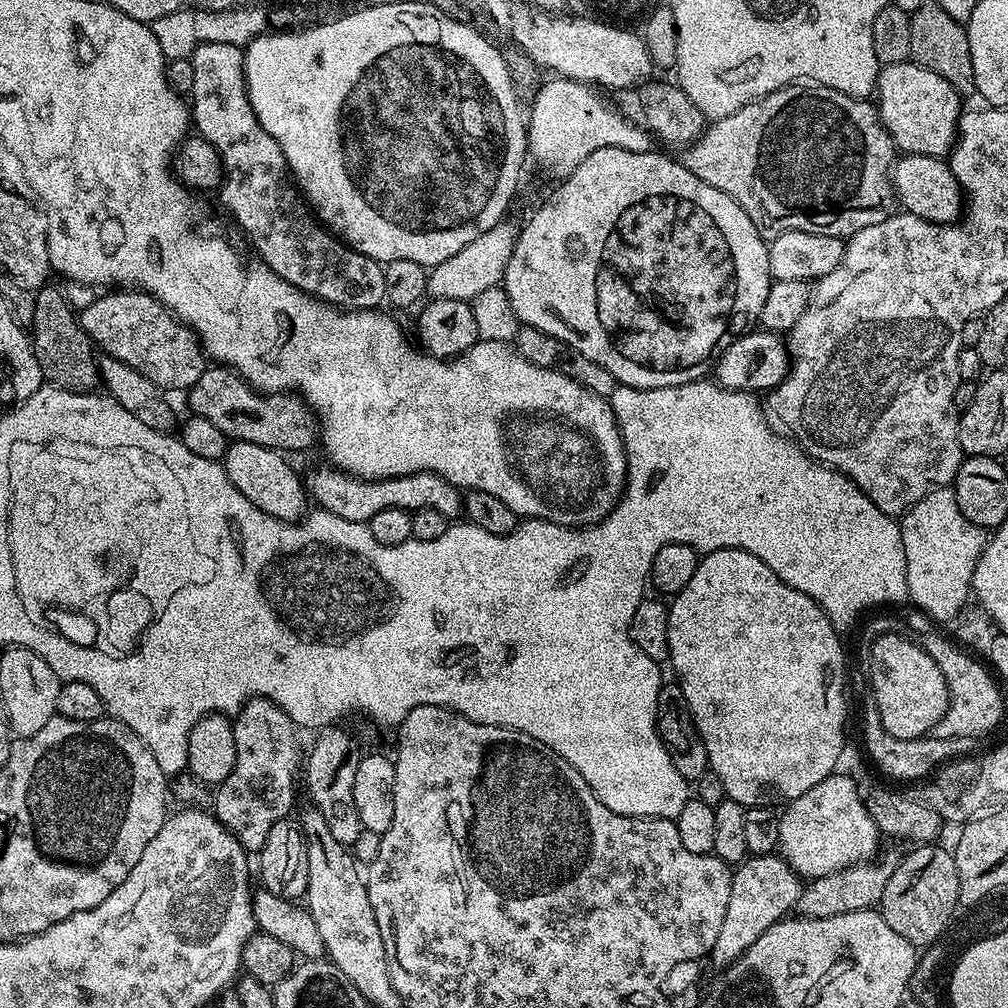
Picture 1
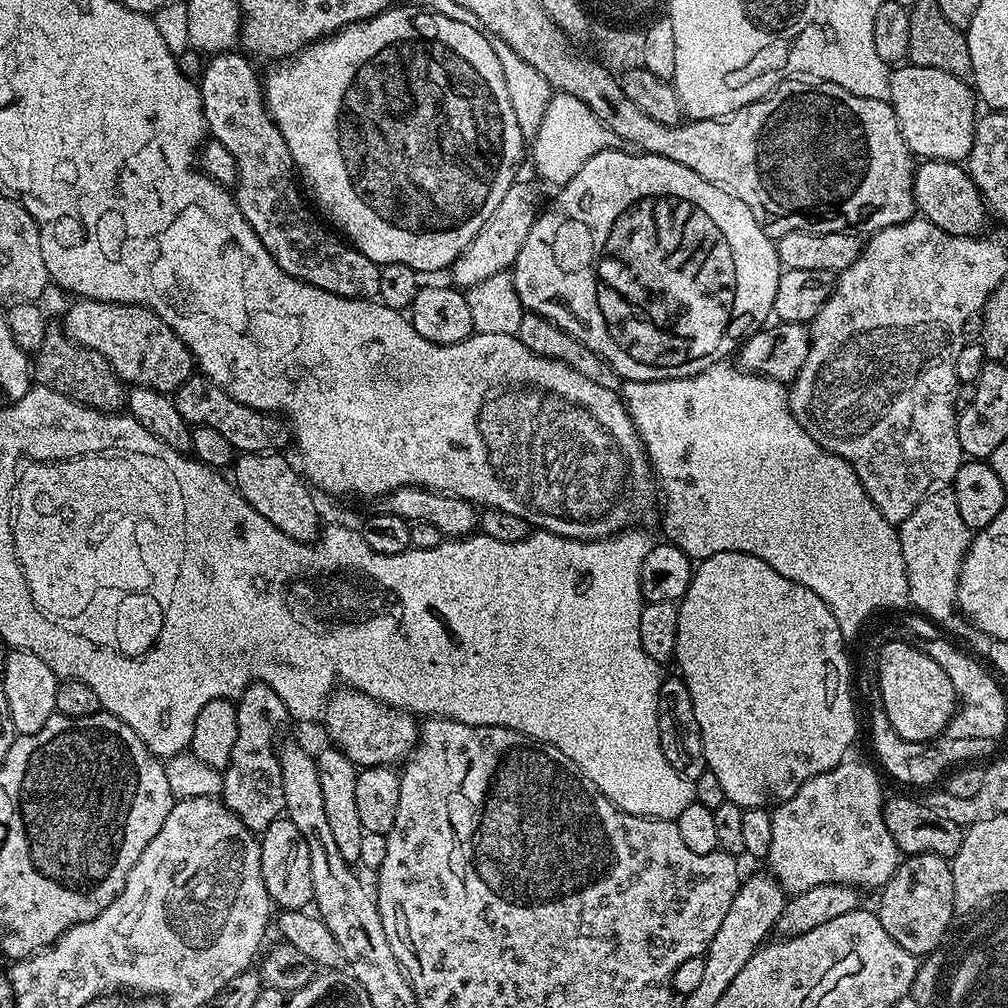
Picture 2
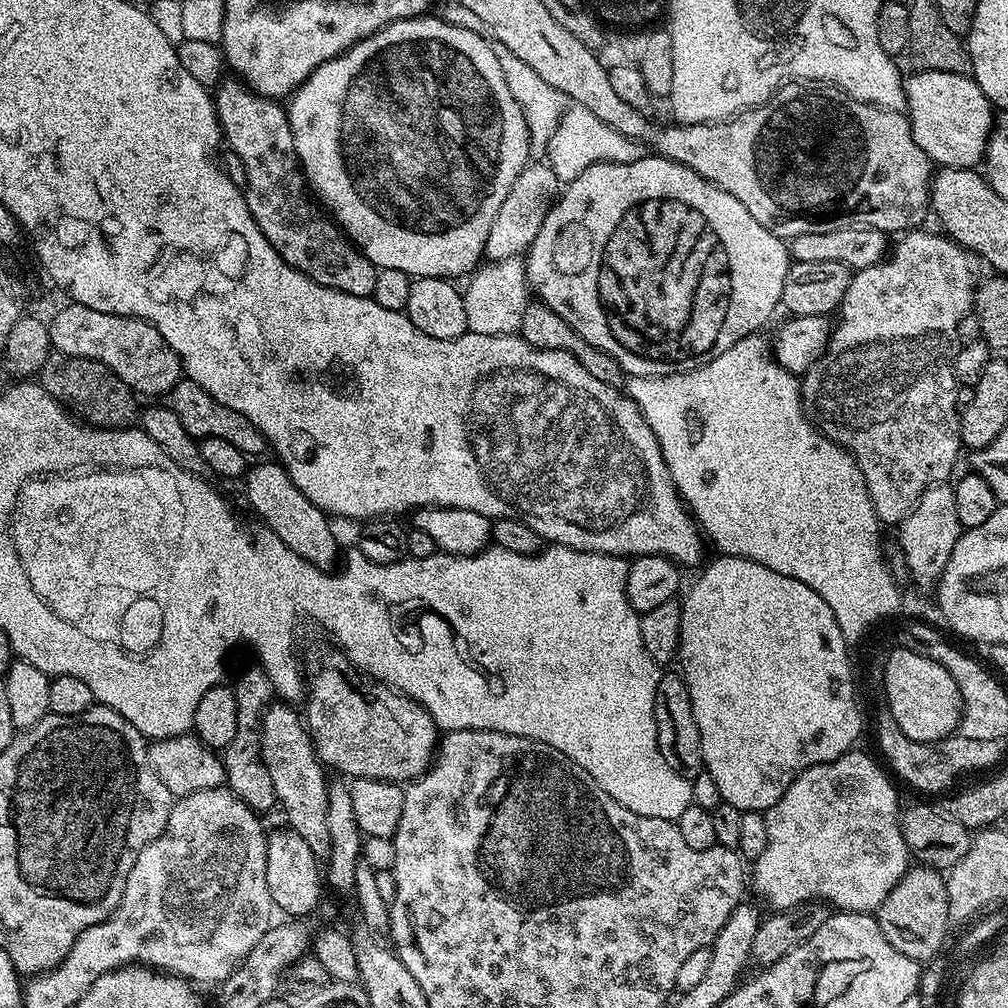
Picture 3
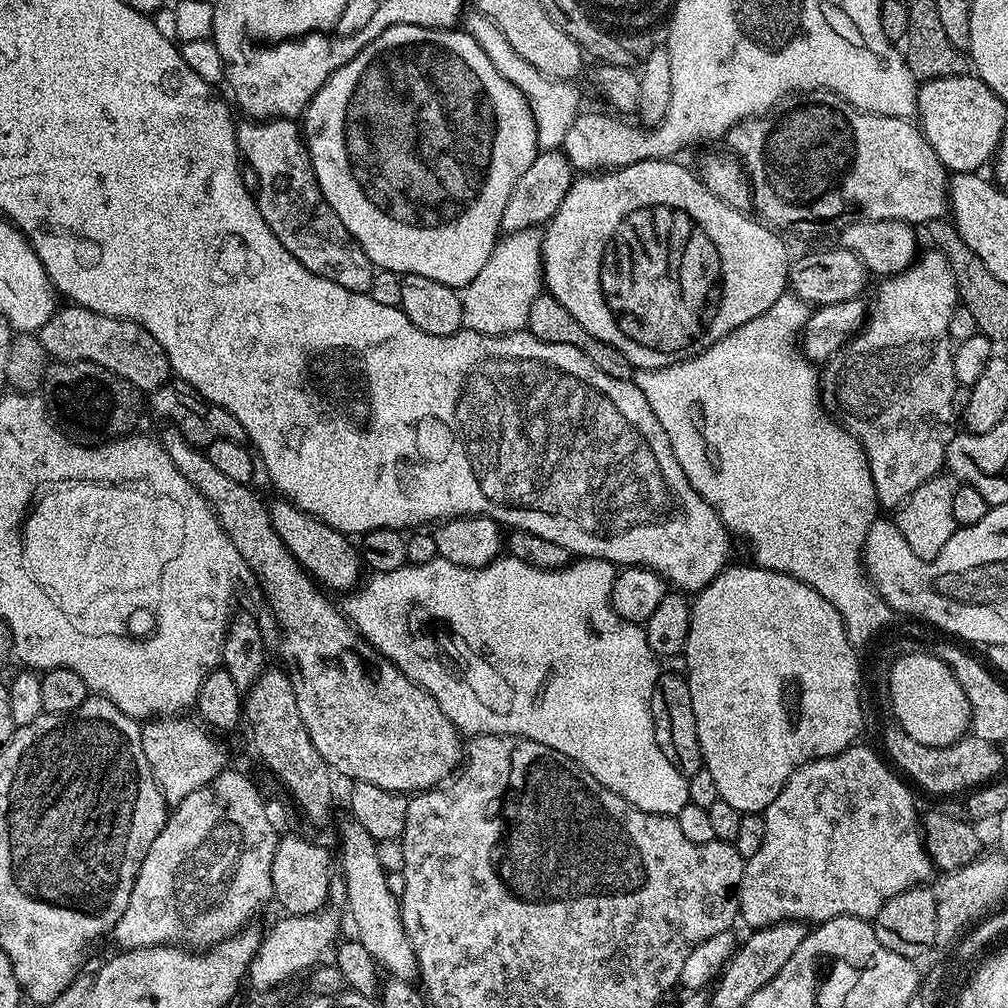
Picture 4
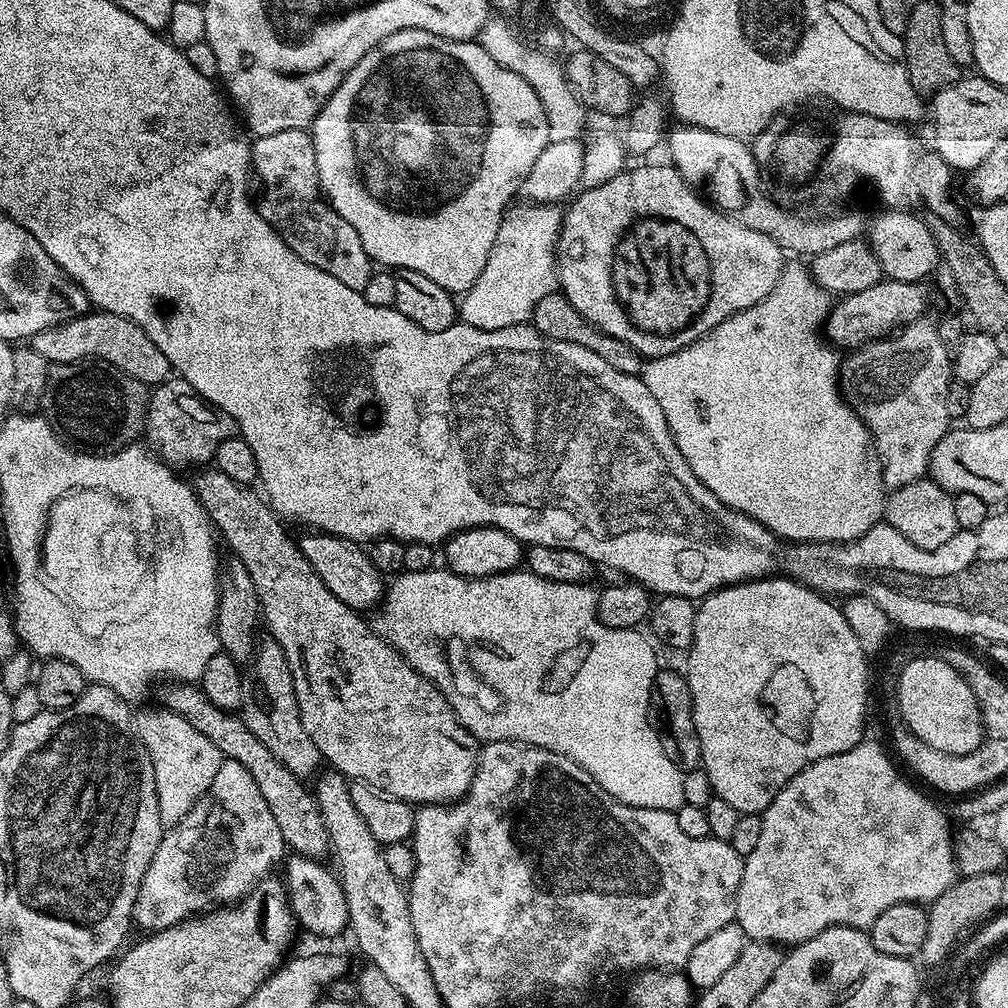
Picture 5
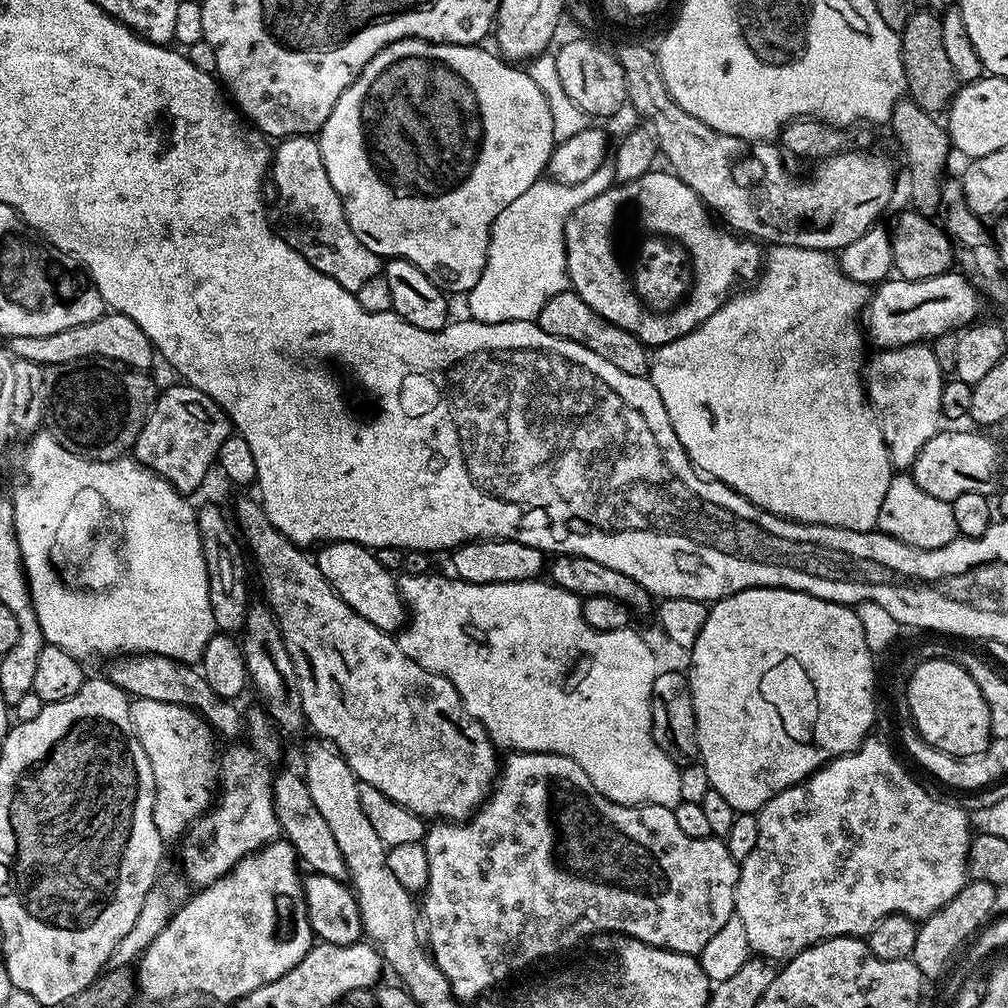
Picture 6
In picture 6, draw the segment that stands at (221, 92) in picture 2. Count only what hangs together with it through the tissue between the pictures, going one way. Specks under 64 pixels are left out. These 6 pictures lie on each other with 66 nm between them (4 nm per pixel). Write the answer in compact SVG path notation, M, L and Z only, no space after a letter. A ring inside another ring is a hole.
M315 135L290 136L275 145L270 184L280 195L280 213L274 216L276 231L314 270L322 270L338 286L354 293L370 282L370 278L381 275L381 257L366 250L358 242L358 234L350 230L350 222L346 222L344 207L334 186L330 186L330 174L326 174L326 162L322 162L320 142Z

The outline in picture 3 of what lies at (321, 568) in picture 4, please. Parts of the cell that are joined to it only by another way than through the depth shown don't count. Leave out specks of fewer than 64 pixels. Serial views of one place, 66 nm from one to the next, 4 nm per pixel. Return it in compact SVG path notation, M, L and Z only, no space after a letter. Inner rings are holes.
M253 463L243 477L242 485L244 484L244 492L248 495L249 506L264 519L263 527L267 531L273 532L278 538L282 538L282 542L286 542L286 546L290 550L294 550L294 554L298 554L298 558L306 558L308 562L319 568L331 569L337 560L336 536L332 533L331 526L328 525L330 523L329 517L318 506L314 506L314 502L310 502L310 498L306 498L306 494L302 494L302 490L298 490L298 486L294 486L290 474L280 463L271 463Z

